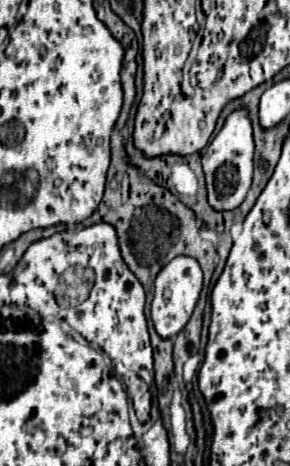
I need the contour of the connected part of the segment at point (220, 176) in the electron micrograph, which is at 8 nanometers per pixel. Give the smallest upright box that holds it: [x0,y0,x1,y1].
[203,107,255,211]

